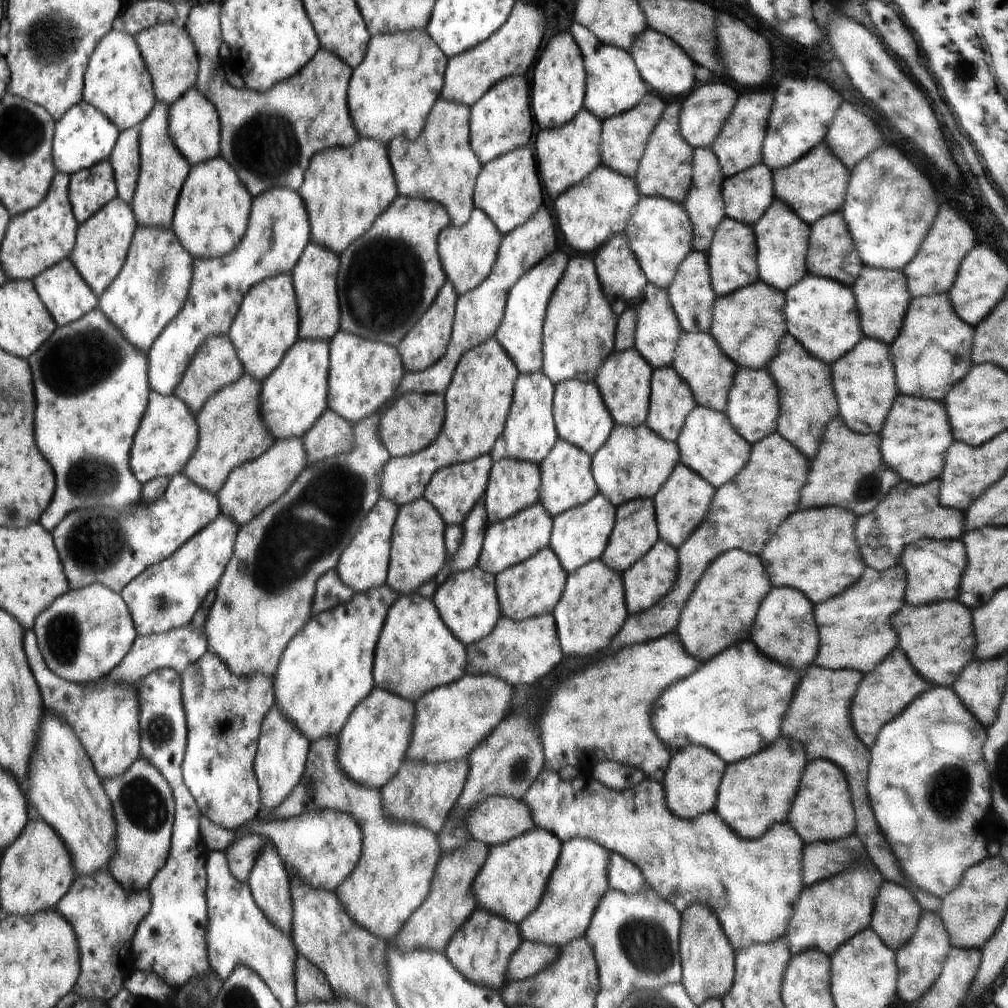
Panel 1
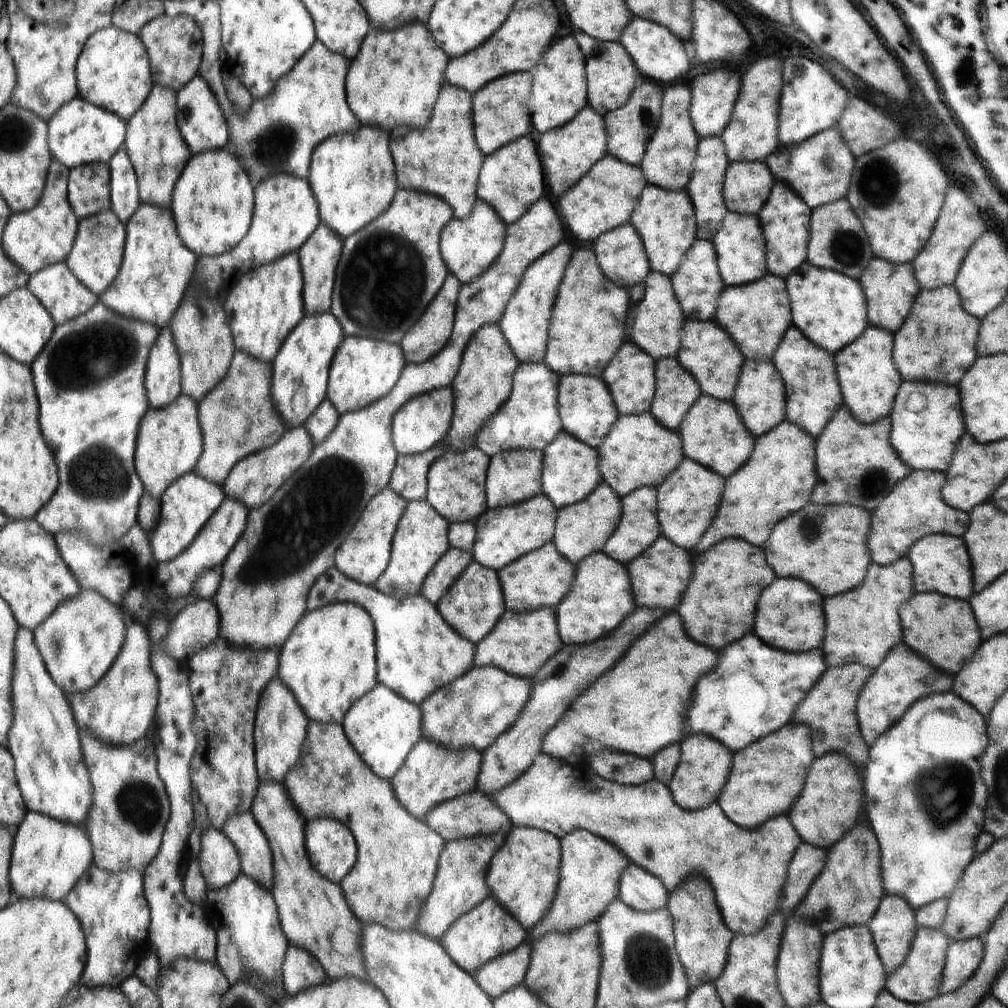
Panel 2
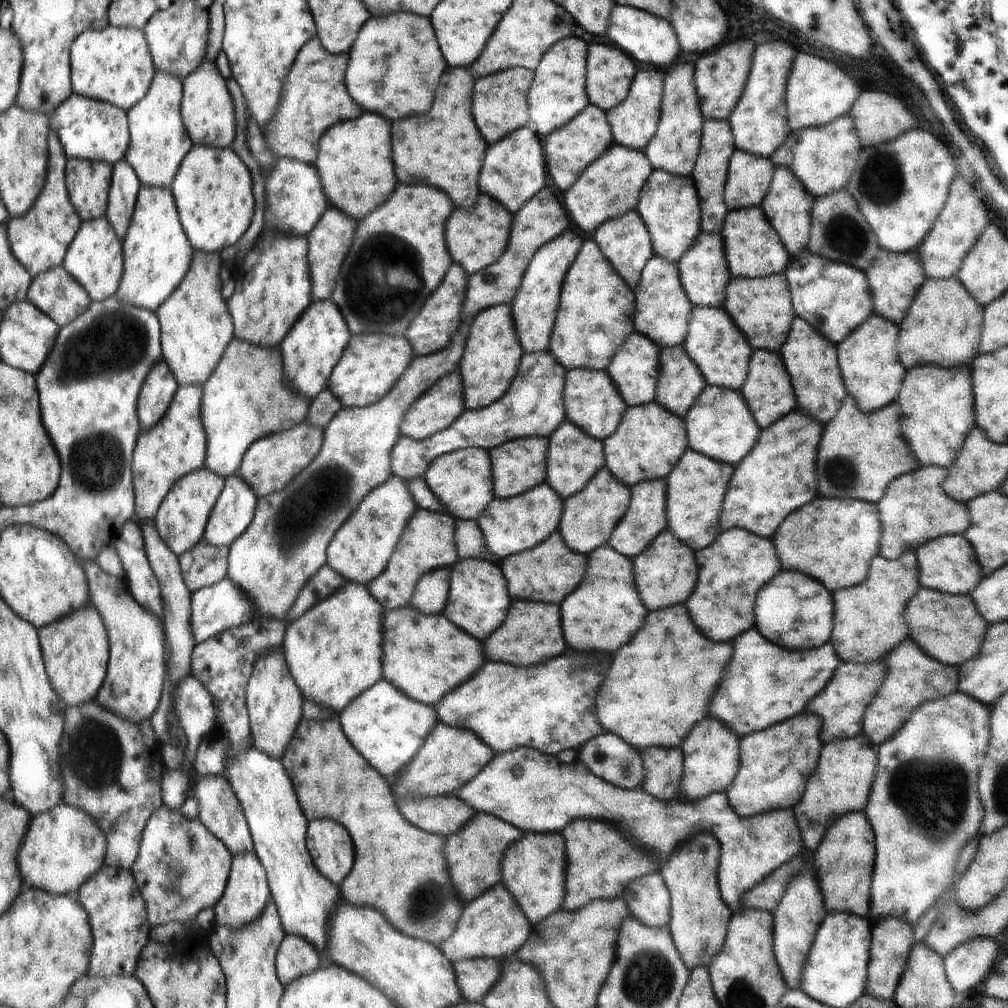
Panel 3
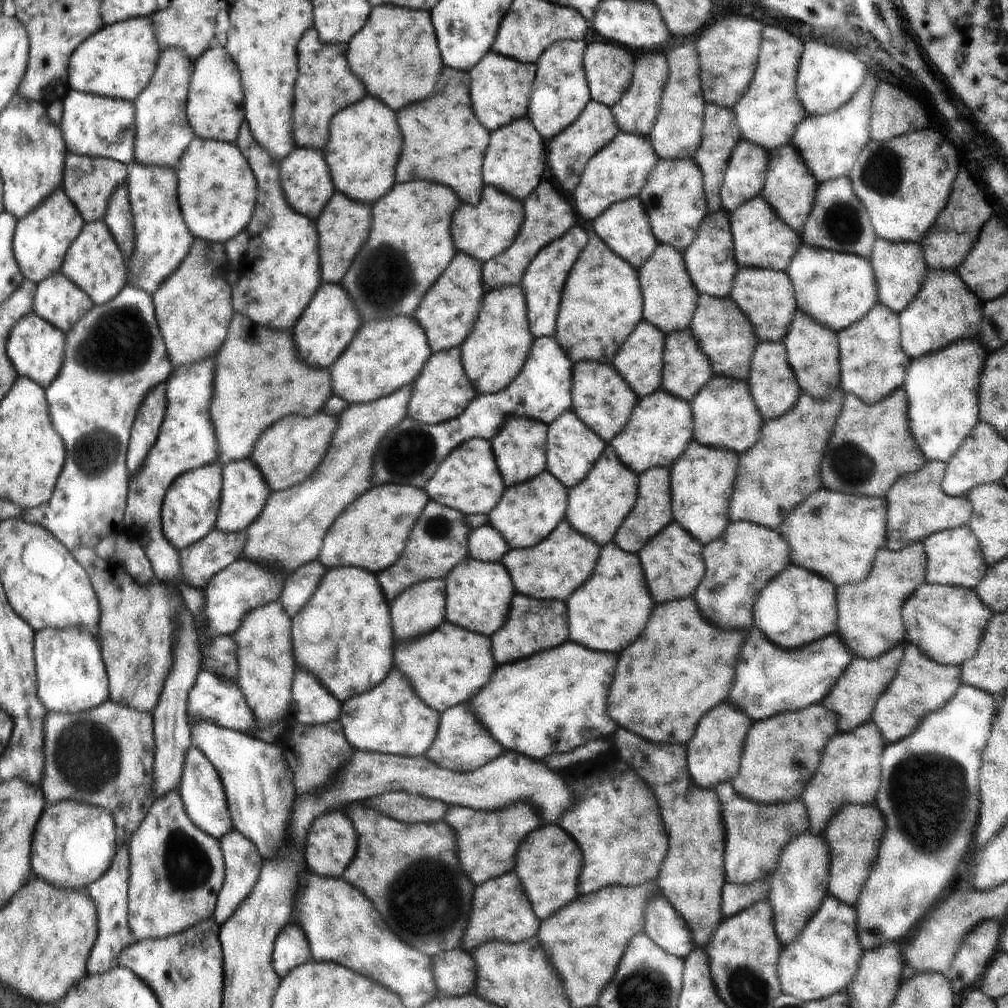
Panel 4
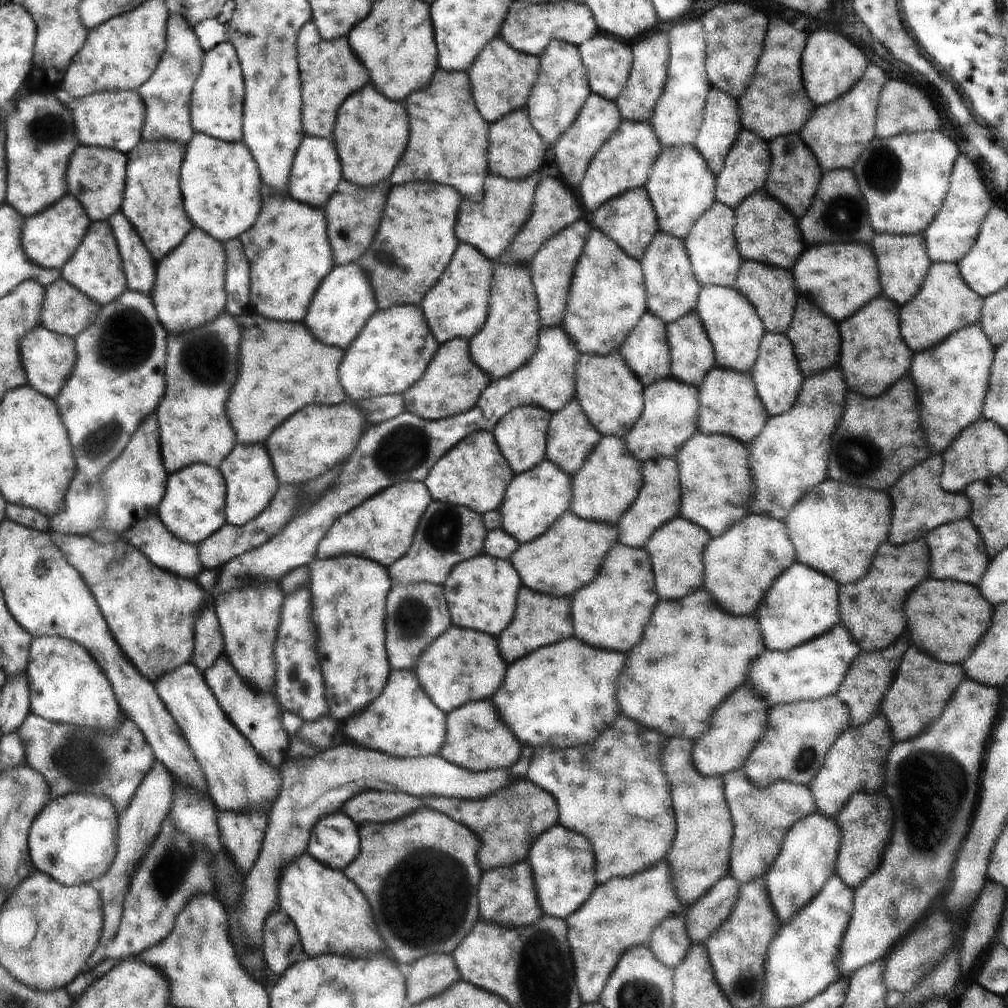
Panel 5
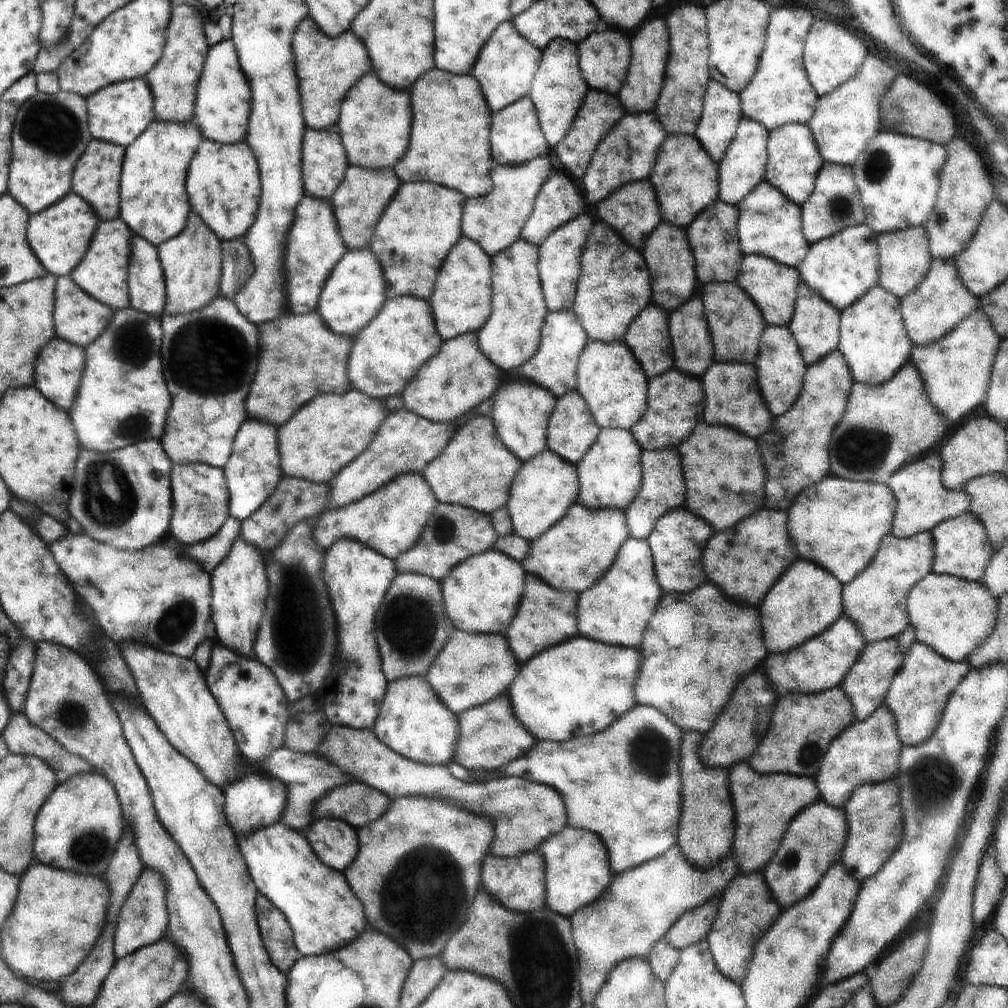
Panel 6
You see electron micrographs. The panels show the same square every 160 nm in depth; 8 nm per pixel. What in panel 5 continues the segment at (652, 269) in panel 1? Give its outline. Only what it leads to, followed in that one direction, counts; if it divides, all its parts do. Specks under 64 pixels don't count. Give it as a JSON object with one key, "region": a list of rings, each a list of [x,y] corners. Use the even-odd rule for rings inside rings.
{"region":[[[678,145],[666,147],[666,154],[662,154],[662,158],[658,159],[658,166],[653,166],[650,173],[650,186],[644,186],[649,194],[650,202],[654,207],[657,216],[657,225],[663,233],[673,235],[679,239],[685,239],[689,236],[694,228],[695,222],[702,217],[702,212],[706,208],[712,208],[712,200],[714,200],[714,175],[709,169],[708,163],[701,155],[696,146]]]}

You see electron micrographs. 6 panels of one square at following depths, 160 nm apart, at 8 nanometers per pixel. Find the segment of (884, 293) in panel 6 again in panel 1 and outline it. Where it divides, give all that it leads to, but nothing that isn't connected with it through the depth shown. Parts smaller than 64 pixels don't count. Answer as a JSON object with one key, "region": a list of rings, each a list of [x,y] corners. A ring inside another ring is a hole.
{"region":[[[864,336],[859,345],[850,350],[850,353],[847,353],[845,357],[838,358],[838,361],[831,366],[833,368],[833,387],[837,390],[838,407],[841,408],[841,416],[845,419],[846,426],[859,434],[881,433],[889,414],[892,412],[893,403],[898,397],[896,374],[890,356],[890,345],[882,342],[882,340]]]}

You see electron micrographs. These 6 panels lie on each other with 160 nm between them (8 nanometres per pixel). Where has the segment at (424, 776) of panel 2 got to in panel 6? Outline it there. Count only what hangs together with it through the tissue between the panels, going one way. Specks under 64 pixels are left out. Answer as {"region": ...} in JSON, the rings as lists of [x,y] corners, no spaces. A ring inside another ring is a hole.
{"region":[[[508,695],[493,698],[492,701],[473,709],[466,709],[464,713],[457,715],[457,719],[460,722],[460,736],[457,740],[456,753],[453,754],[453,761],[472,773],[498,771],[509,762],[524,756],[537,742],[513,714]]]}

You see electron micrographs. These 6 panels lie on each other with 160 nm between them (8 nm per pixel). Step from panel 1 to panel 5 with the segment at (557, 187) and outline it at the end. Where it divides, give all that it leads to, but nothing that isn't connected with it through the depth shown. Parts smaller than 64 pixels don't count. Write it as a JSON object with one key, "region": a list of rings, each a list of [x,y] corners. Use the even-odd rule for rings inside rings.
{"region":[[[594,94],[594,98],[585,103],[586,110],[582,110],[582,118],[578,118],[578,122],[574,121],[574,126],[569,126],[570,130],[566,129],[566,134],[562,133],[562,138],[552,145],[553,161],[558,165],[560,176],[574,188],[578,188],[584,180],[586,169],[600,147],[617,132],[622,121],[626,121],[617,103],[602,98],[602,95]]]}

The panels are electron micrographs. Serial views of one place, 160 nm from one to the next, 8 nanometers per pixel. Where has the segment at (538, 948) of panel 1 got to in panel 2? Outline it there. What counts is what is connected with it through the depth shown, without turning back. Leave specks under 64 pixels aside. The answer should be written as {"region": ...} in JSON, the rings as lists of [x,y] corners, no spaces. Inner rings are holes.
{"region":[[[526,940],[512,952],[495,958],[473,974],[481,989],[492,999],[524,984],[531,964],[531,944],[532,940]]]}

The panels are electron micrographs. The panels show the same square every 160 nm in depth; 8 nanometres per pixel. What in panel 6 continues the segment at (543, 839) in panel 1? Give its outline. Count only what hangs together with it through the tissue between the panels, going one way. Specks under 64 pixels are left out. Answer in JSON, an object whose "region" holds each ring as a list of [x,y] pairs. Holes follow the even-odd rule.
{"region":[[[569,824],[558,834],[548,837],[538,850],[545,859],[545,882],[548,884],[548,908],[565,917],[592,904],[613,880],[609,853],[605,844],[593,832],[576,830]]]}

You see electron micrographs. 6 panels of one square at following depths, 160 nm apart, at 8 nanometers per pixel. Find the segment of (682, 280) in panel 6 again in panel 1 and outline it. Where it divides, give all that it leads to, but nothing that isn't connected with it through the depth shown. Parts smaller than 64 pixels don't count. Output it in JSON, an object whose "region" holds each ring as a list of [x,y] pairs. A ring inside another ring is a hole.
{"region":[[[650,282],[646,286],[644,302],[636,305],[637,320],[634,328],[635,350],[640,352],[643,358],[653,369],[672,366],[678,338],[680,338],[680,326],[677,315],[674,313],[673,304],[666,288],[654,286]]]}

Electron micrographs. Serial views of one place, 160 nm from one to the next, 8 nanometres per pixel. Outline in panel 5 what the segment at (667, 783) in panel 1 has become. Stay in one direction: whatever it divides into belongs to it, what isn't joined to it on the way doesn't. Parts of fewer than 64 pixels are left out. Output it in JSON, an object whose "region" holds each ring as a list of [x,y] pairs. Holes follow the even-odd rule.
{"region":[[[749,682],[741,687],[738,694],[730,693],[730,698],[726,698],[726,702],[716,708],[716,712],[712,714],[709,732],[693,744],[693,762],[707,777],[722,777],[726,773],[742,769],[765,733],[770,708],[755,694]]]}

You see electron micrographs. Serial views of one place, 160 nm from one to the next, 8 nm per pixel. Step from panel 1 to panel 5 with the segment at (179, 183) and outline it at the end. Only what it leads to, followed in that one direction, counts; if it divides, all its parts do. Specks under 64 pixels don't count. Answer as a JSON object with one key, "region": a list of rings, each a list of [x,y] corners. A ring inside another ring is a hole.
{"region":[[[171,14],[170,46],[166,47],[166,58],[162,58],[158,74],[153,74],[153,77],[139,90],[148,109],[143,132],[144,140],[173,141],[188,146],[196,132],[192,125],[192,90],[200,76],[204,56],[205,51],[200,46],[192,27],[181,14]]]}

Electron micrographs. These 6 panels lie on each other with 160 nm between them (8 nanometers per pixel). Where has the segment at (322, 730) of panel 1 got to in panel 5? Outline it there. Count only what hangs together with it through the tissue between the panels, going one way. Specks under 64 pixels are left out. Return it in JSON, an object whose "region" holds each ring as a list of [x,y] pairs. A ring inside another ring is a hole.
{"region":[[[356,555],[314,560],[310,564],[310,576],[317,655],[324,676],[328,716],[342,724],[348,717],[368,708],[384,692],[392,676],[392,666],[384,648],[384,606],[393,582],[387,567]]]}

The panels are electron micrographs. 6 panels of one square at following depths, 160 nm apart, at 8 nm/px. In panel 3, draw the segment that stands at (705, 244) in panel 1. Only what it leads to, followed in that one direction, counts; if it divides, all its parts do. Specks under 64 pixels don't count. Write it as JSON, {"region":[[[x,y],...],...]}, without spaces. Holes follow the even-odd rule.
{"region":[[[706,119],[702,133],[702,146],[700,156],[697,157],[696,168],[692,178],[697,187],[697,194],[701,203],[701,232],[720,235],[724,226],[724,218],[729,214],[724,204],[724,182],[728,182],[728,160],[732,160],[734,150],[733,133],[729,122],[718,119]]]}

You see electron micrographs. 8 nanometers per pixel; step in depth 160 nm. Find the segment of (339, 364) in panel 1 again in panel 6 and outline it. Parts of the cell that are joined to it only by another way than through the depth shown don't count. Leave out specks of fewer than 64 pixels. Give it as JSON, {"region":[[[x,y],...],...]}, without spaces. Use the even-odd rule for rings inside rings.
{"region":[[[410,295],[387,298],[381,312],[354,339],[349,381],[352,388],[378,399],[400,396],[421,366],[437,356],[444,341],[437,333],[436,316],[429,301]]]}

